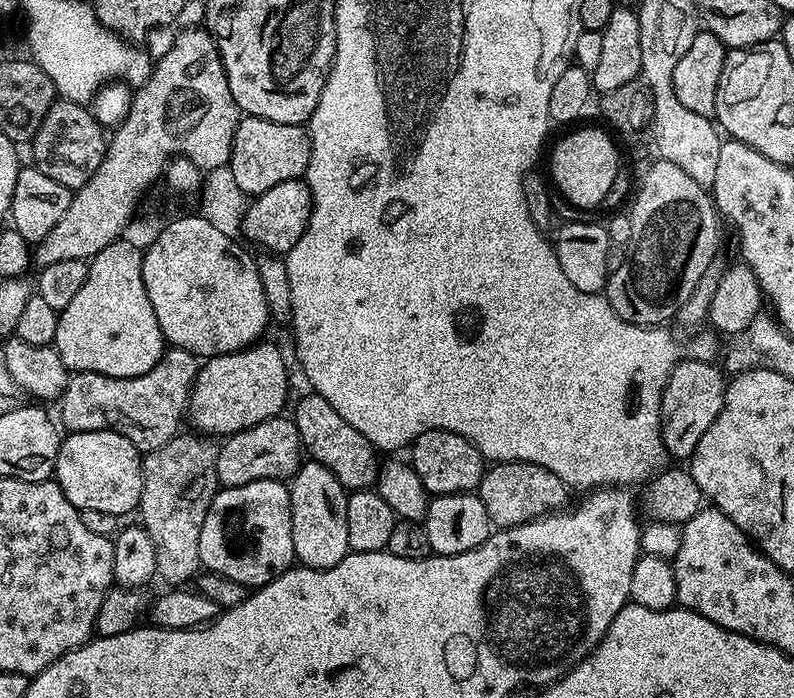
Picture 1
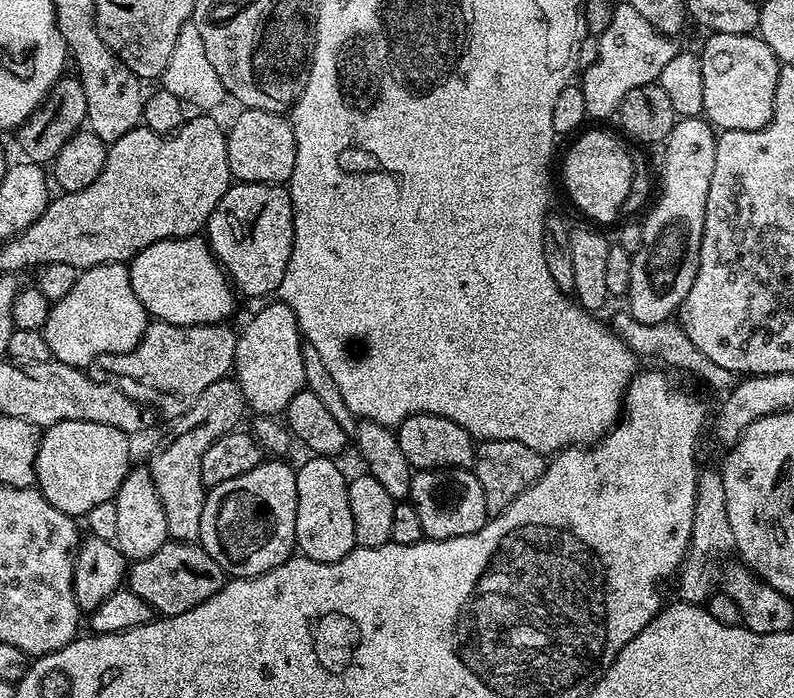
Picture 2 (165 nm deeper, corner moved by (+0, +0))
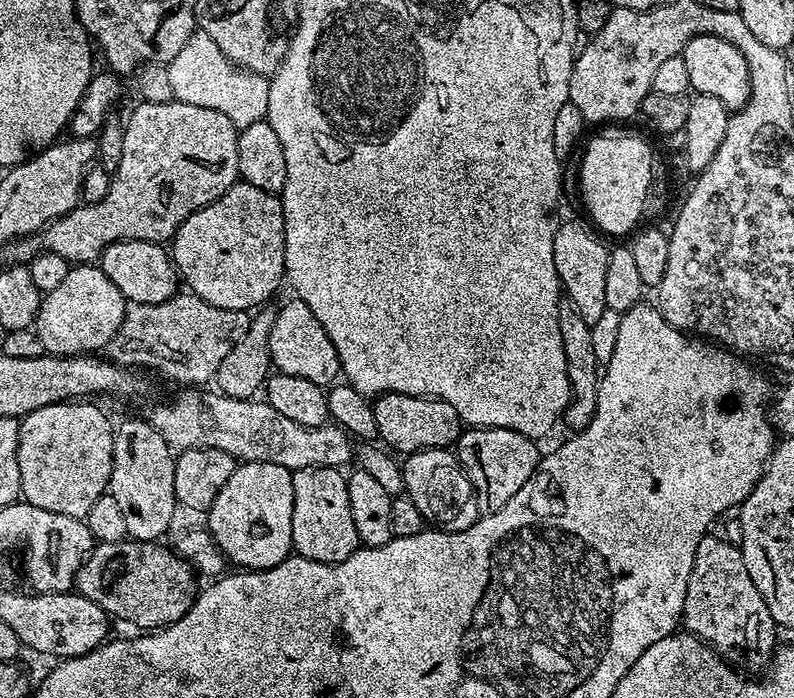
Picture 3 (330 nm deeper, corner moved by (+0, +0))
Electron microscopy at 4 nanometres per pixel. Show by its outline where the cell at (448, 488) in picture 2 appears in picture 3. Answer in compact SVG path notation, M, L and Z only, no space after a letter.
M431 448L407 453L403 457L404 492L418 506L425 525L437 532L461 532L482 515L482 504L476 494L476 488L470 482L466 470L452 448Z

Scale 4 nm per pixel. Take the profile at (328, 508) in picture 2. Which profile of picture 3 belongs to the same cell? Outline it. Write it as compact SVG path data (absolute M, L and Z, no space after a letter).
M306 466L292 473L294 482L294 518L292 547L295 555L323 564L337 564L361 547L354 517L350 514L350 494L345 473L338 468Z

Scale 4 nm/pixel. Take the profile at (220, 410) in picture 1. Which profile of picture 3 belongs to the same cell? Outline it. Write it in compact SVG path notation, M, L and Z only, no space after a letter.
M295 298L279 305L274 330L270 330L270 358L276 372L306 378L321 386L331 385L341 375L338 352L334 350L334 342L330 342L330 334L326 334L322 322L314 318L310 306Z

